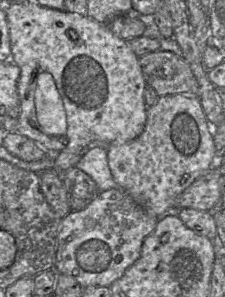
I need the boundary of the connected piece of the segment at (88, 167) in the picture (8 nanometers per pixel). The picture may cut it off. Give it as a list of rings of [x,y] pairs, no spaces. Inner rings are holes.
[[[96,146],[89,149],[74,167],[89,175],[100,192],[119,188],[108,166],[107,147]]]

